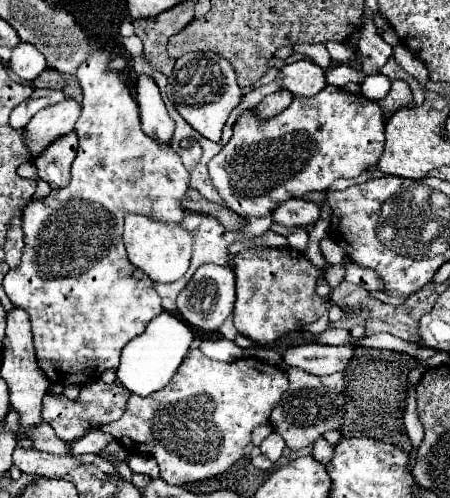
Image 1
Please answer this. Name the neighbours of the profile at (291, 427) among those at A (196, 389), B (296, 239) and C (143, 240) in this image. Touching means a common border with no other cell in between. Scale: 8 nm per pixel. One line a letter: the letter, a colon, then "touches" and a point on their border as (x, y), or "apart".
A: touches (282, 395)
B: apart
C: apart

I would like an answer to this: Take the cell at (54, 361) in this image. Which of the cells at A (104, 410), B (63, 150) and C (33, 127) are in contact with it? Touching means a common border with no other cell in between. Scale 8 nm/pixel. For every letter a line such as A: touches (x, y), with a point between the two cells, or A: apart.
A: touches (89, 382)
B: touches (72, 163)
C: touches (78, 116)

